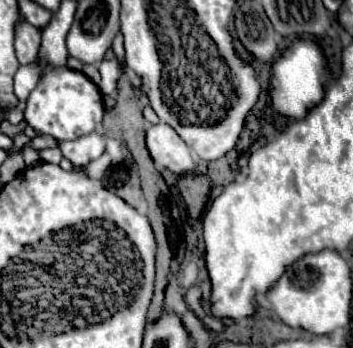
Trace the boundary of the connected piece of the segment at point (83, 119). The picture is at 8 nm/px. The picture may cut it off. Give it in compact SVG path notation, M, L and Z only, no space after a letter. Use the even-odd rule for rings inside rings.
M61 67L47 71L37 87L27 97L27 107L23 111L23 121L33 127L37 133L53 135L61 141L77 139L81 135L91 133L103 121L103 95L99 87L81 71L73 71L69 67Z

